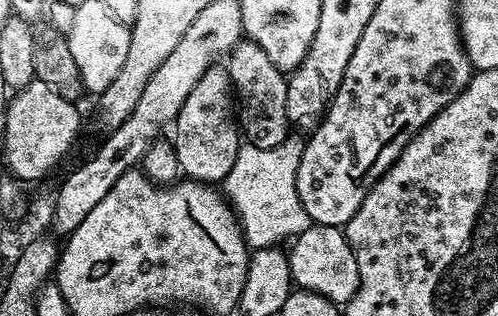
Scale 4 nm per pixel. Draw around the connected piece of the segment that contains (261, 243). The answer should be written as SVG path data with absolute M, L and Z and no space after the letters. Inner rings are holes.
M294 135L287 136L281 145L271 149L239 144L236 163L232 163L232 171L228 171L224 182L224 196L238 218L242 237L251 250L277 246L285 237L296 238L312 224L296 191L296 171L300 167L302 147L303 142L297 141Z

